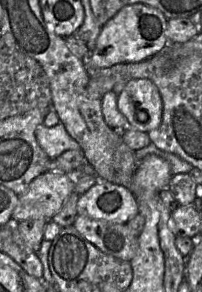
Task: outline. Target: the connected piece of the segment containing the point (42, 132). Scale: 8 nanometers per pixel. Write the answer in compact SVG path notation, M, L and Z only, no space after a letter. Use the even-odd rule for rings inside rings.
M62 123L48 127L39 124L35 129L37 143L50 159L59 157L66 150L80 150L81 147L66 131Z

